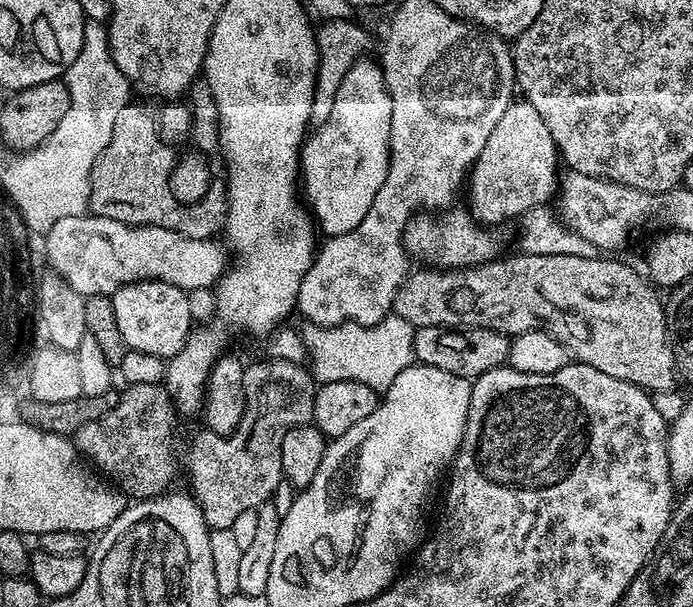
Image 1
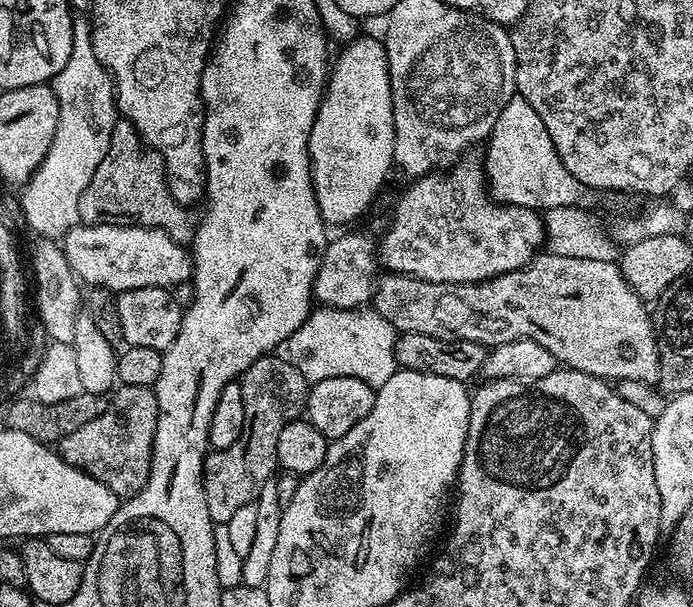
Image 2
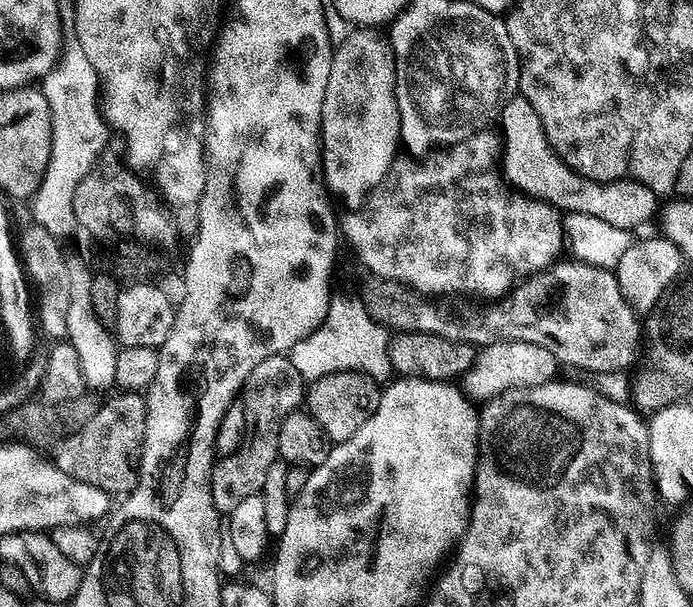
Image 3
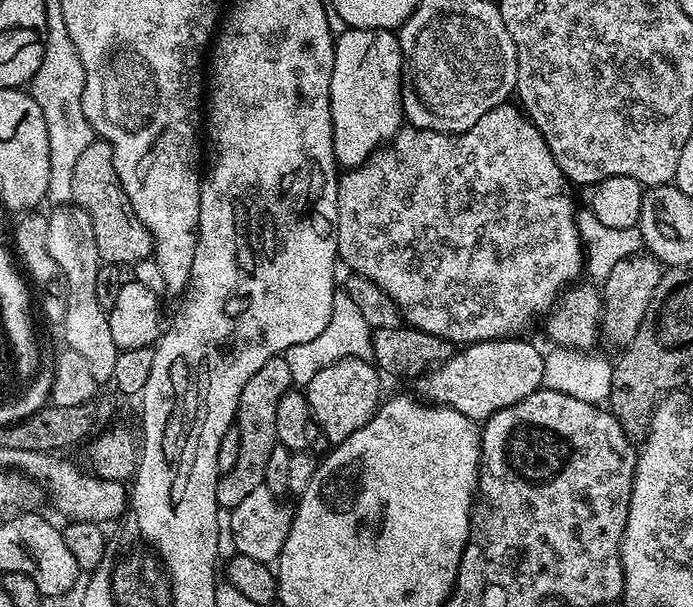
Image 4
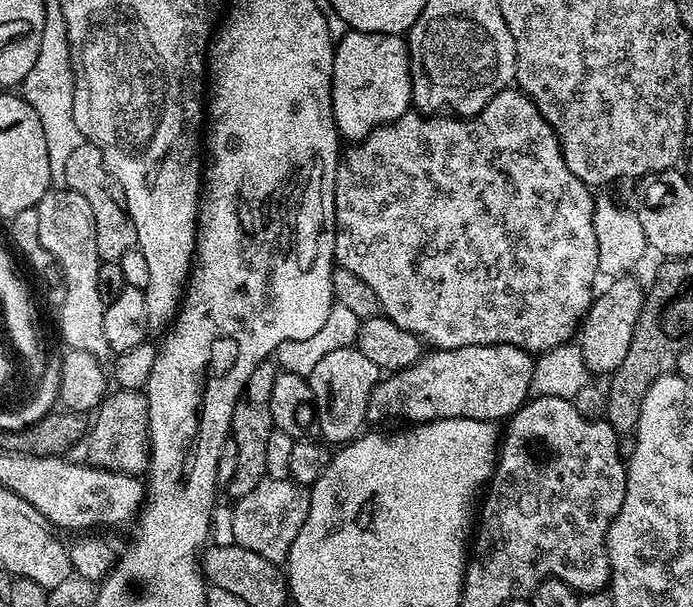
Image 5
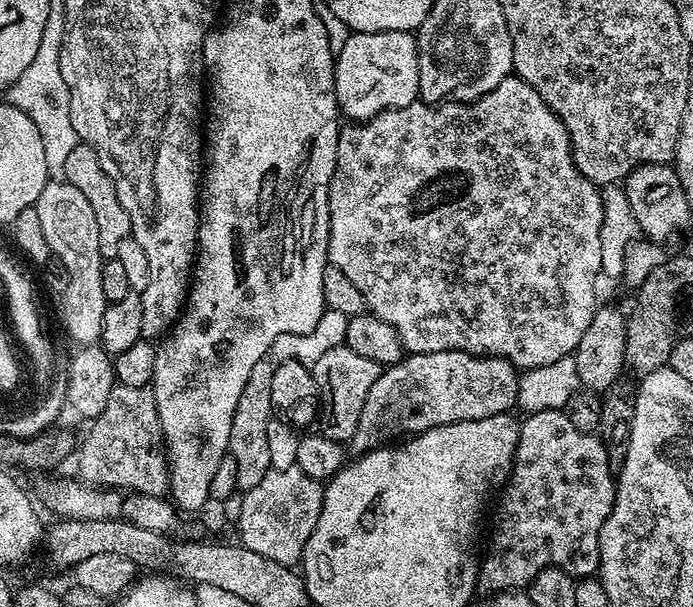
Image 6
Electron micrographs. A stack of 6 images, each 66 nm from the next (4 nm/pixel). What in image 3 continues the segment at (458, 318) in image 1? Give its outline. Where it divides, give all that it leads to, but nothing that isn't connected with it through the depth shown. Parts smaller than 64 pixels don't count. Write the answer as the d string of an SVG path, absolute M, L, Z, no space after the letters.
M558 262L552 268L525 279L508 299L489 307L492 309L477 324L451 324L446 317L439 316L432 308L427 308L423 304L425 301L411 289L405 288L397 280L383 280L381 276L365 275L358 295L362 306L366 308L366 314L370 314L374 322L393 333L429 332L454 341L465 340L473 346L497 344L503 340L530 342L534 346L542 346L542 350L550 350L550 354L554 354L554 358L561 365L569 364L572 368L582 368L590 374L624 372L635 358L637 361L638 347L642 342L642 324L622 298L615 271L579 262L564 263Z

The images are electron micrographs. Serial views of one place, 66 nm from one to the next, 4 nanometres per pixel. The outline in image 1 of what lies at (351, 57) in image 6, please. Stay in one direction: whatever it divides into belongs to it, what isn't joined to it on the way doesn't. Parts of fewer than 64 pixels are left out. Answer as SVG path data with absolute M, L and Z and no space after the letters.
M372 58L356 60L346 70L342 86L338 86L330 116L300 149L302 196L325 237L354 230L366 218L370 206L374 206L374 197L388 177L391 117L392 99L384 81L384 69Z

